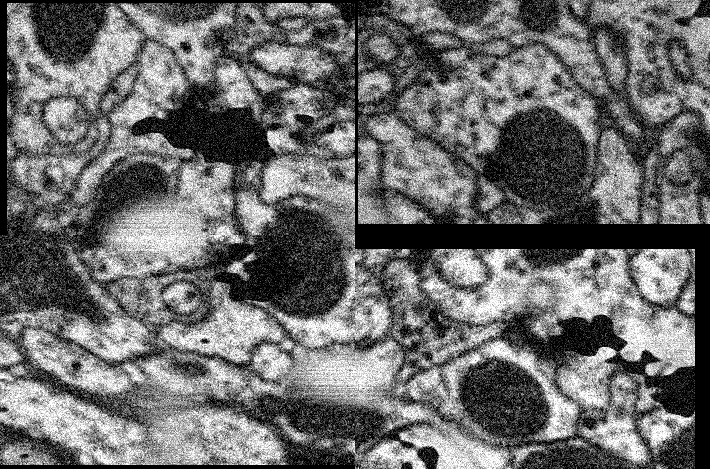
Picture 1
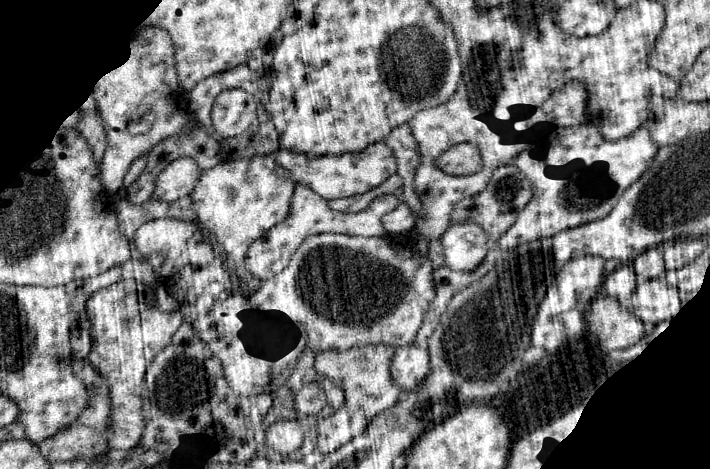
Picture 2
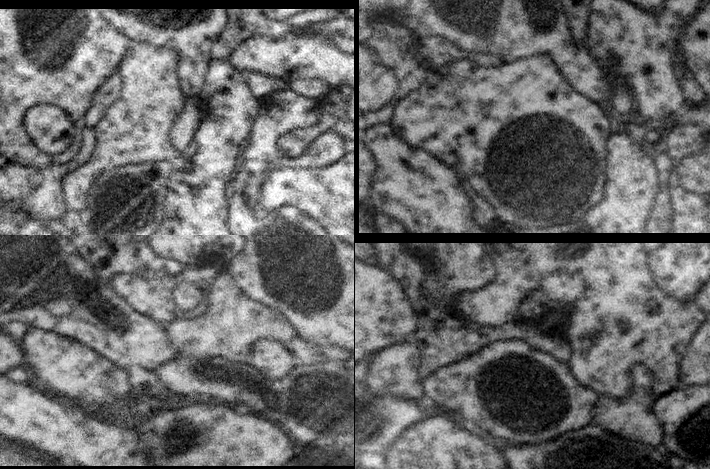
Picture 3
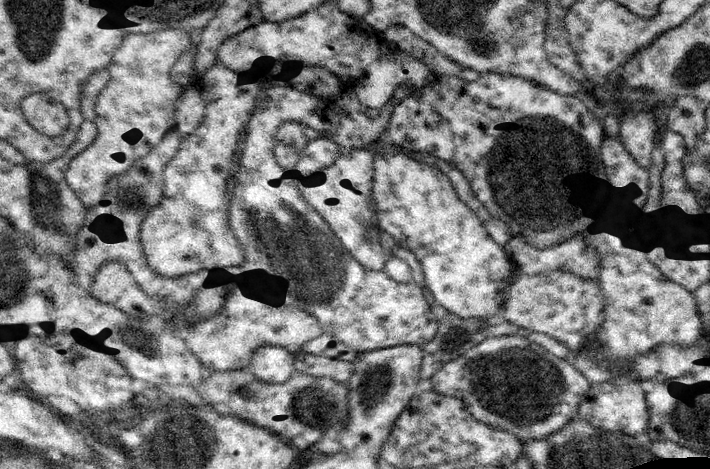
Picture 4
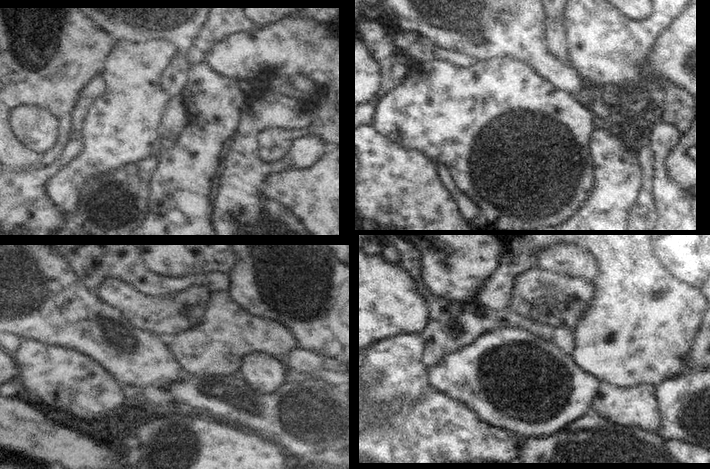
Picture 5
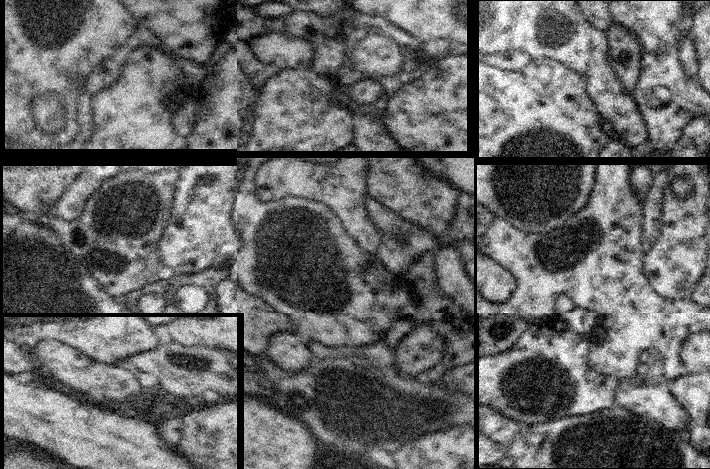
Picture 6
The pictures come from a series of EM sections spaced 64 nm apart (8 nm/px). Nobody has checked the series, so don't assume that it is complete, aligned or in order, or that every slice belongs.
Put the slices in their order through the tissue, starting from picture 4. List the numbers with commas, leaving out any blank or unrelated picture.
4, 5, 3, 1, 6, 2

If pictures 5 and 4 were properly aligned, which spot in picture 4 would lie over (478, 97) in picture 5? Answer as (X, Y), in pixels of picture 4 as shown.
(490, 107)

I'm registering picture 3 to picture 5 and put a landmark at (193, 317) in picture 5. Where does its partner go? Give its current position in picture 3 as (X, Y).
(198, 304)

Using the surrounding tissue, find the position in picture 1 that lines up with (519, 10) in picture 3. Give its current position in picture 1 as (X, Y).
(515, 2)

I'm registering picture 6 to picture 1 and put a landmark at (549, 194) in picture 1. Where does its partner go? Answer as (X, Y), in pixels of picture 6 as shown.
(546, 215)

